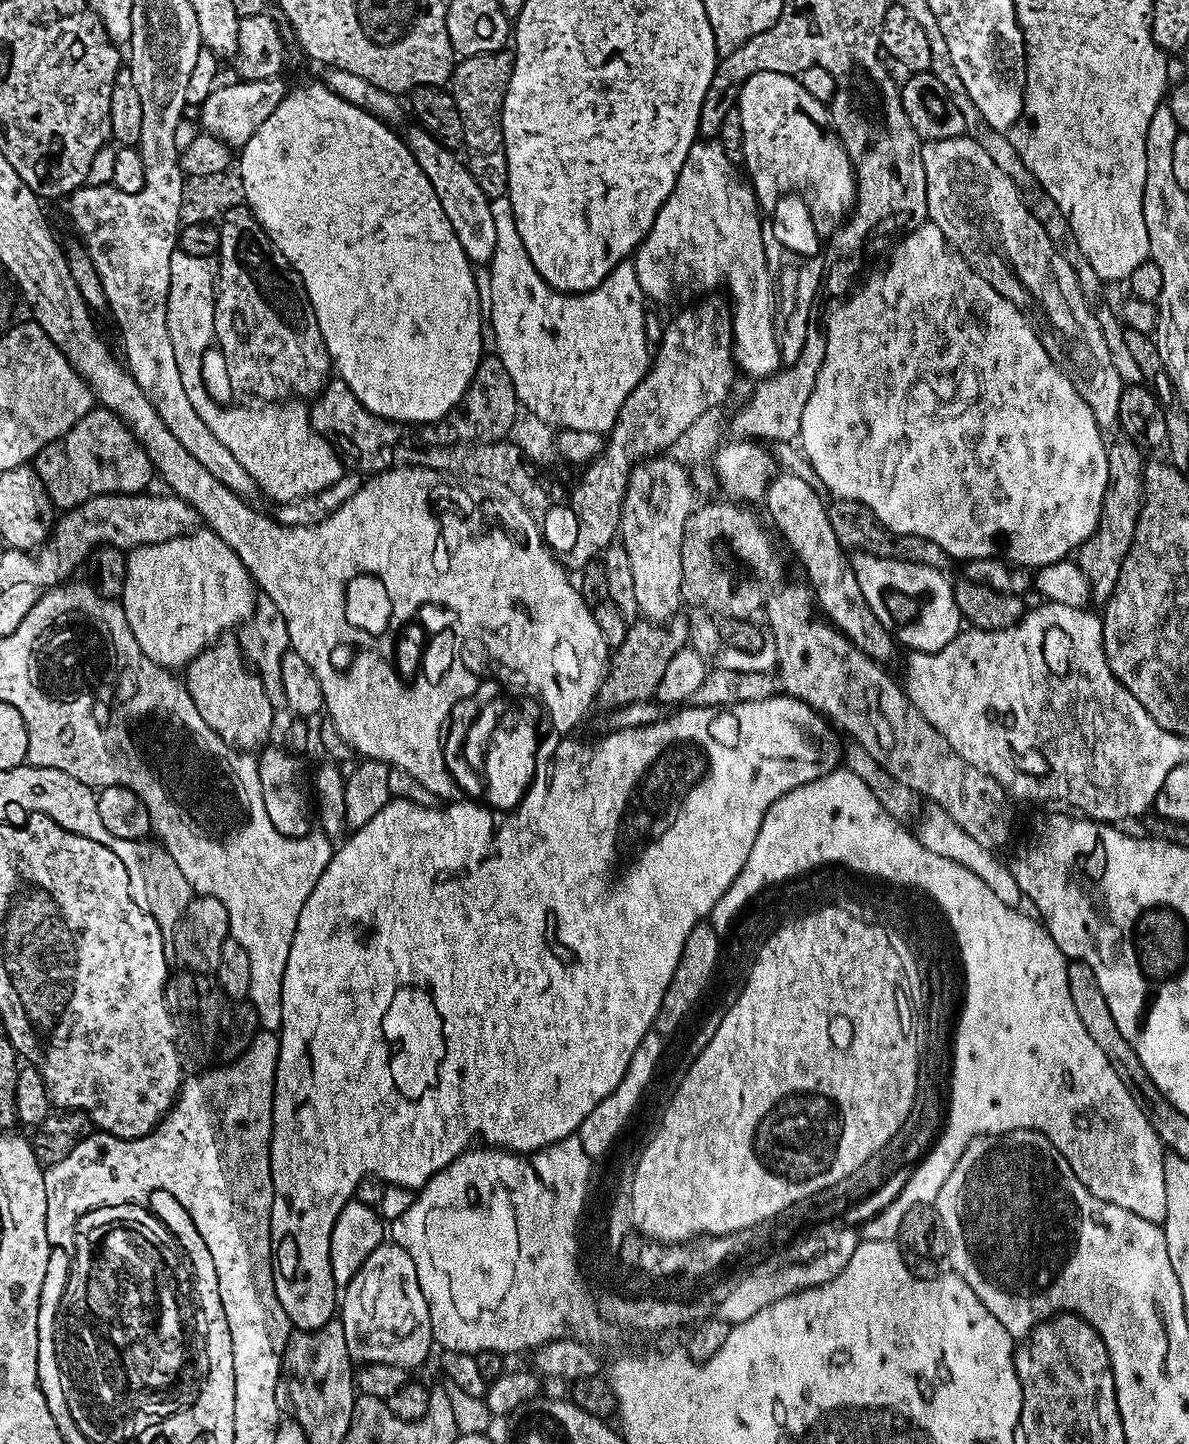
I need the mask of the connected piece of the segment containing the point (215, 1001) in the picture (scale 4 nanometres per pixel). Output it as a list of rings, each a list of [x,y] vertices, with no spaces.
[[[191,970],[173,971],[164,984],[166,1006],[176,1031],[176,1053],[185,1073],[199,1074],[239,1060],[260,1028],[251,1003],[230,998],[211,975]]]

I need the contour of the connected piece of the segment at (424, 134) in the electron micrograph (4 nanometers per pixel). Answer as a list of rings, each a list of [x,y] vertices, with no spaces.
[[[412,126],[406,135],[406,143],[418,166],[422,166],[422,174],[430,178],[430,186],[434,186],[434,194],[438,194],[438,202],[442,202],[442,214],[450,218],[450,226],[454,226],[454,234],[458,234],[458,242],[462,242],[464,253],[473,265],[491,264],[494,254],[492,202],[486,194],[482,194],[478,182],[474,182],[467,163],[453,149],[443,148],[429,132],[419,126]]]

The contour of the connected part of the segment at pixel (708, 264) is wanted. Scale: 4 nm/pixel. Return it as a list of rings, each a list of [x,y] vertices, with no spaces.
[[[704,138],[686,154],[670,198],[634,253],[636,280],[649,301],[688,302],[715,293],[719,284],[728,287],[736,299],[731,305],[732,354],[737,369],[755,378],[770,376],[781,367],[772,317],[775,296],[764,253],[766,232],[760,229],[759,214],[756,193],[745,173],[726,158],[719,139]]]

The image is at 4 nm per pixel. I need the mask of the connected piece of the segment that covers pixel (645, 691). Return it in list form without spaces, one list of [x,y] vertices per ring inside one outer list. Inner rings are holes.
[[[640,618],[629,627],[622,646],[618,646],[611,653],[604,681],[596,691],[597,705],[601,704],[604,710],[611,710],[655,697],[662,674],[666,671],[666,664],[689,643],[688,624],[680,619],[673,618],[665,626],[660,622]]]

